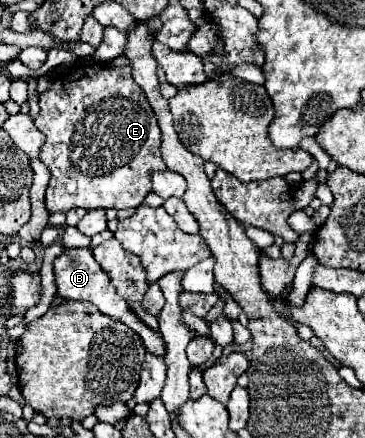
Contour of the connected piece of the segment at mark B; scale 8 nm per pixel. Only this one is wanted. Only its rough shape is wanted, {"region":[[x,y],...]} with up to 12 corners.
{"region":[[90,249],[54,261],[58,295],[96,305],[164,357],[164,339],[142,323]]}

